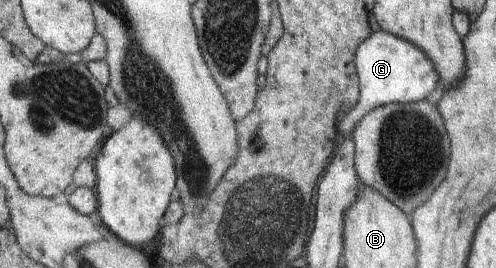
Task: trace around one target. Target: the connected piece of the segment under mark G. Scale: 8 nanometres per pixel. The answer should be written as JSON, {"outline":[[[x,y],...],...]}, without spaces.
{"outline":[[[383,30],[373,32],[357,47],[356,69],[360,80],[360,101],[339,125],[338,130],[342,133],[353,132],[366,114],[380,106],[432,99],[439,90],[439,74],[427,56],[417,46]]]}

